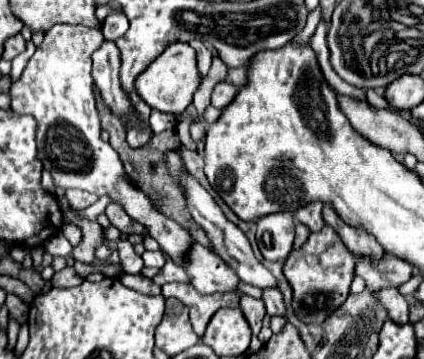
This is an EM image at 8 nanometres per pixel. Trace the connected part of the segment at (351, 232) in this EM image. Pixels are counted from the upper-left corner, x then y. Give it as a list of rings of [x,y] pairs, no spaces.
[[[324,205],[322,215],[324,215],[324,221],[330,227],[334,227],[334,231],[342,237],[342,241],[346,243],[346,247],[350,249],[352,255],[356,255],[356,257],[368,255],[368,257],[376,257],[376,259],[380,259],[384,255],[382,247],[378,245],[378,241],[370,233],[366,233],[362,227],[352,227],[348,223],[344,223],[336,215],[336,211],[334,211],[332,205]]]

